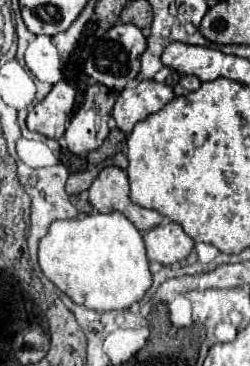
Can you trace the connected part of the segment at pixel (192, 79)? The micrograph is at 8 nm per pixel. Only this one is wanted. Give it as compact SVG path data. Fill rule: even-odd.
M184 76L184 78L174 86L174 94L176 94L176 96L190 94L190 92L198 90L198 88L200 88L200 84L202 84L202 82L200 82L196 76Z

